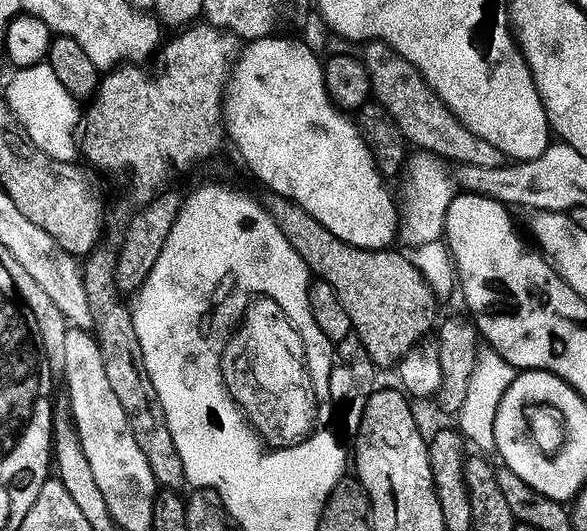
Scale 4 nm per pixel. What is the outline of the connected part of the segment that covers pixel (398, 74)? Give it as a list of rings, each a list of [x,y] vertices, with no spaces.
[[[379,41],[369,42],[365,47],[368,48],[362,52],[362,58],[364,67],[370,73],[372,99],[383,105],[390,117],[394,117],[398,129],[409,144],[417,143],[415,146],[419,150],[429,151],[449,164],[452,162],[452,165],[465,163],[482,165],[486,169],[505,166],[506,157],[502,149],[470,133],[466,125],[458,122],[455,113],[428,88],[427,81],[420,76],[418,69],[414,69],[414,65],[410,65],[410,61],[395,53],[390,54],[389,47]]]

